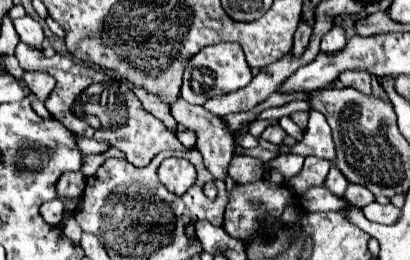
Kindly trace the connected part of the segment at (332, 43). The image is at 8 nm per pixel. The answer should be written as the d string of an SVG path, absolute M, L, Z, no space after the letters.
M334 25L330 29L330 33L324 35L324 39L320 43L320 53L324 53L324 55L336 55L336 53L340 53L344 49L344 45L346 45L346 37L344 37L342 27Z

